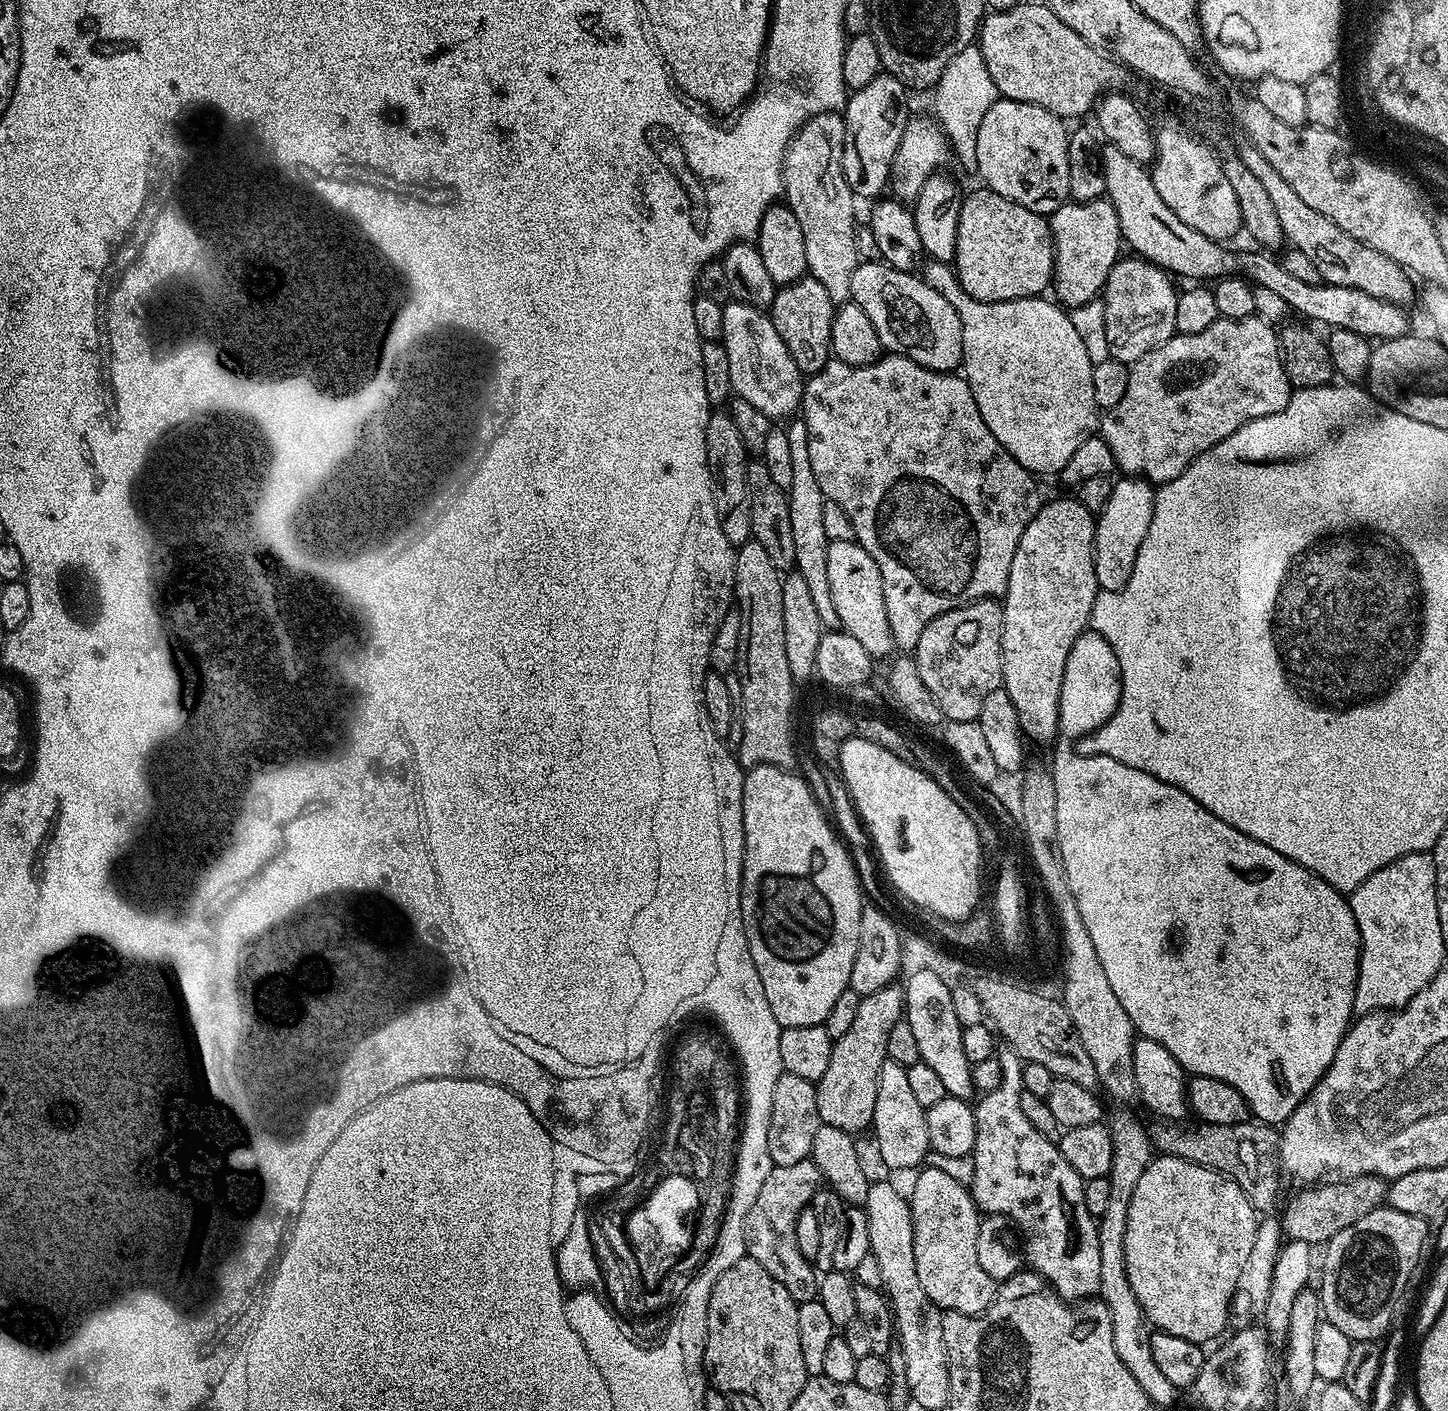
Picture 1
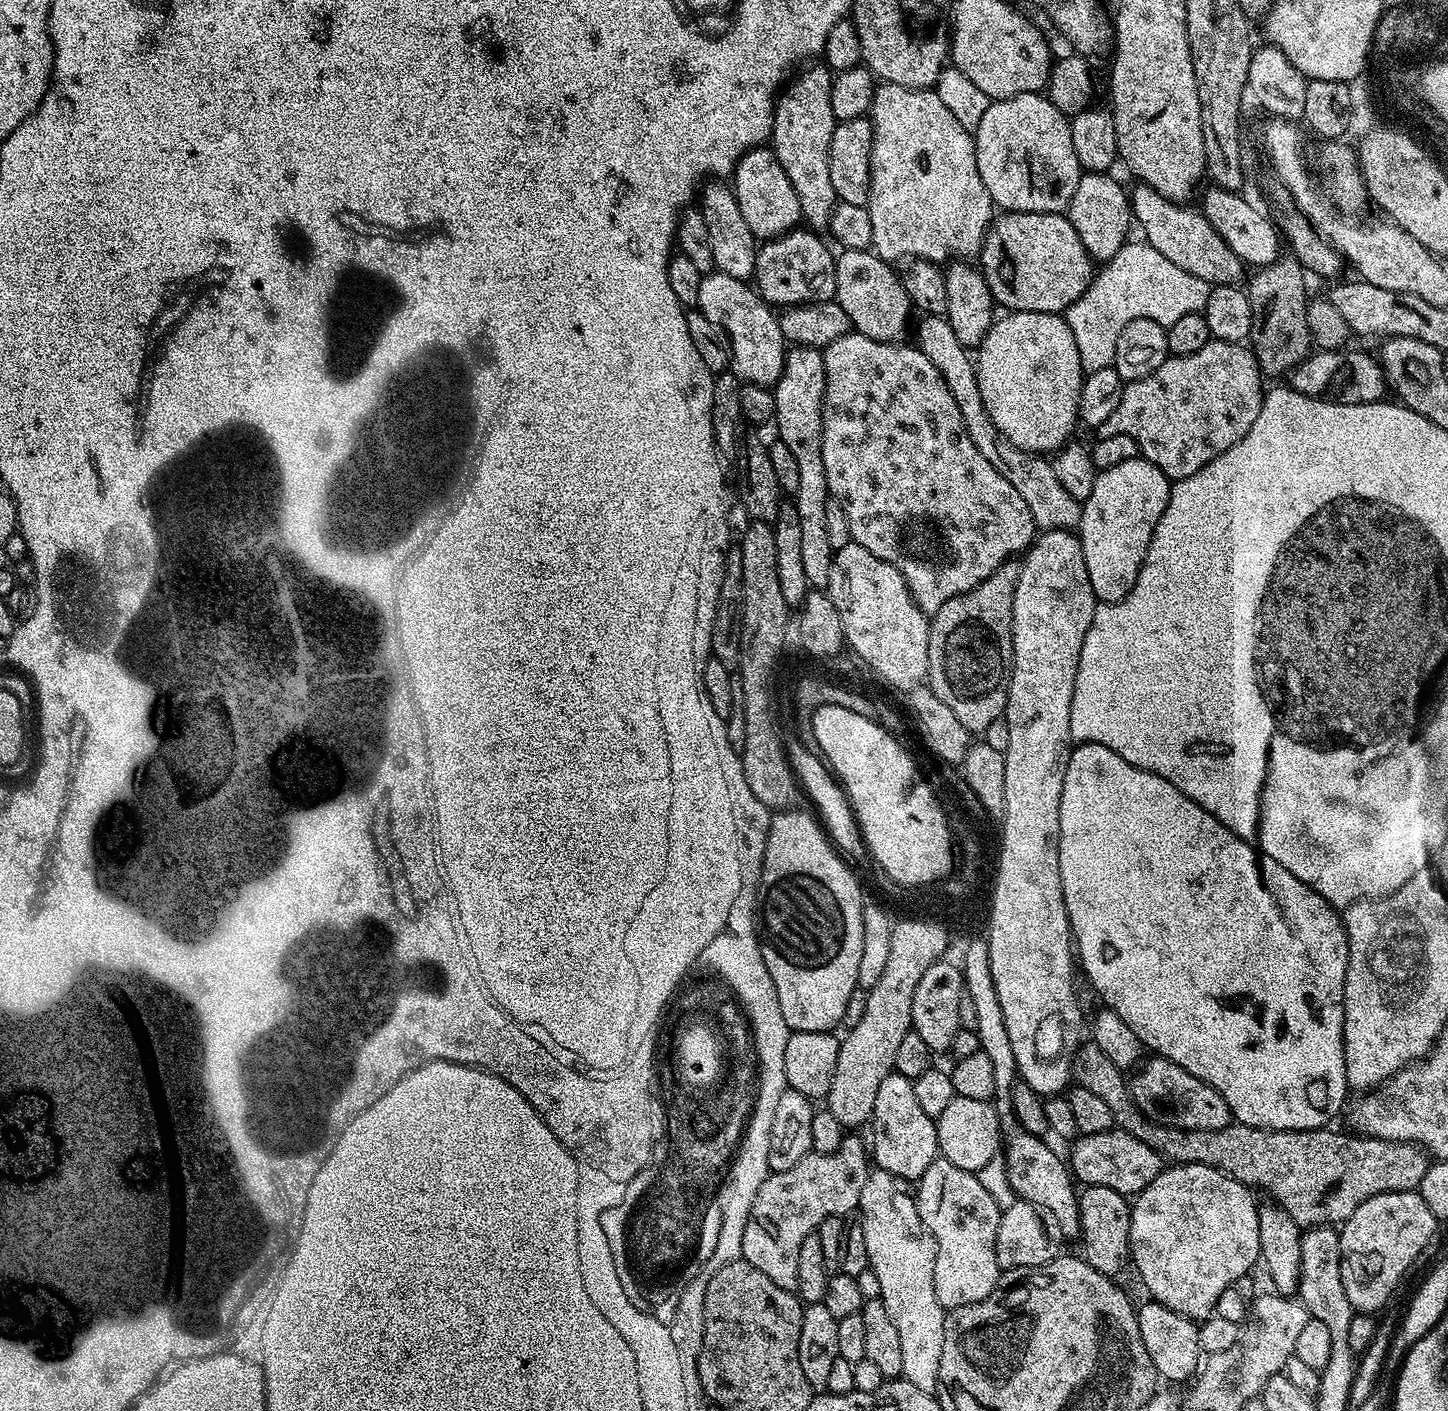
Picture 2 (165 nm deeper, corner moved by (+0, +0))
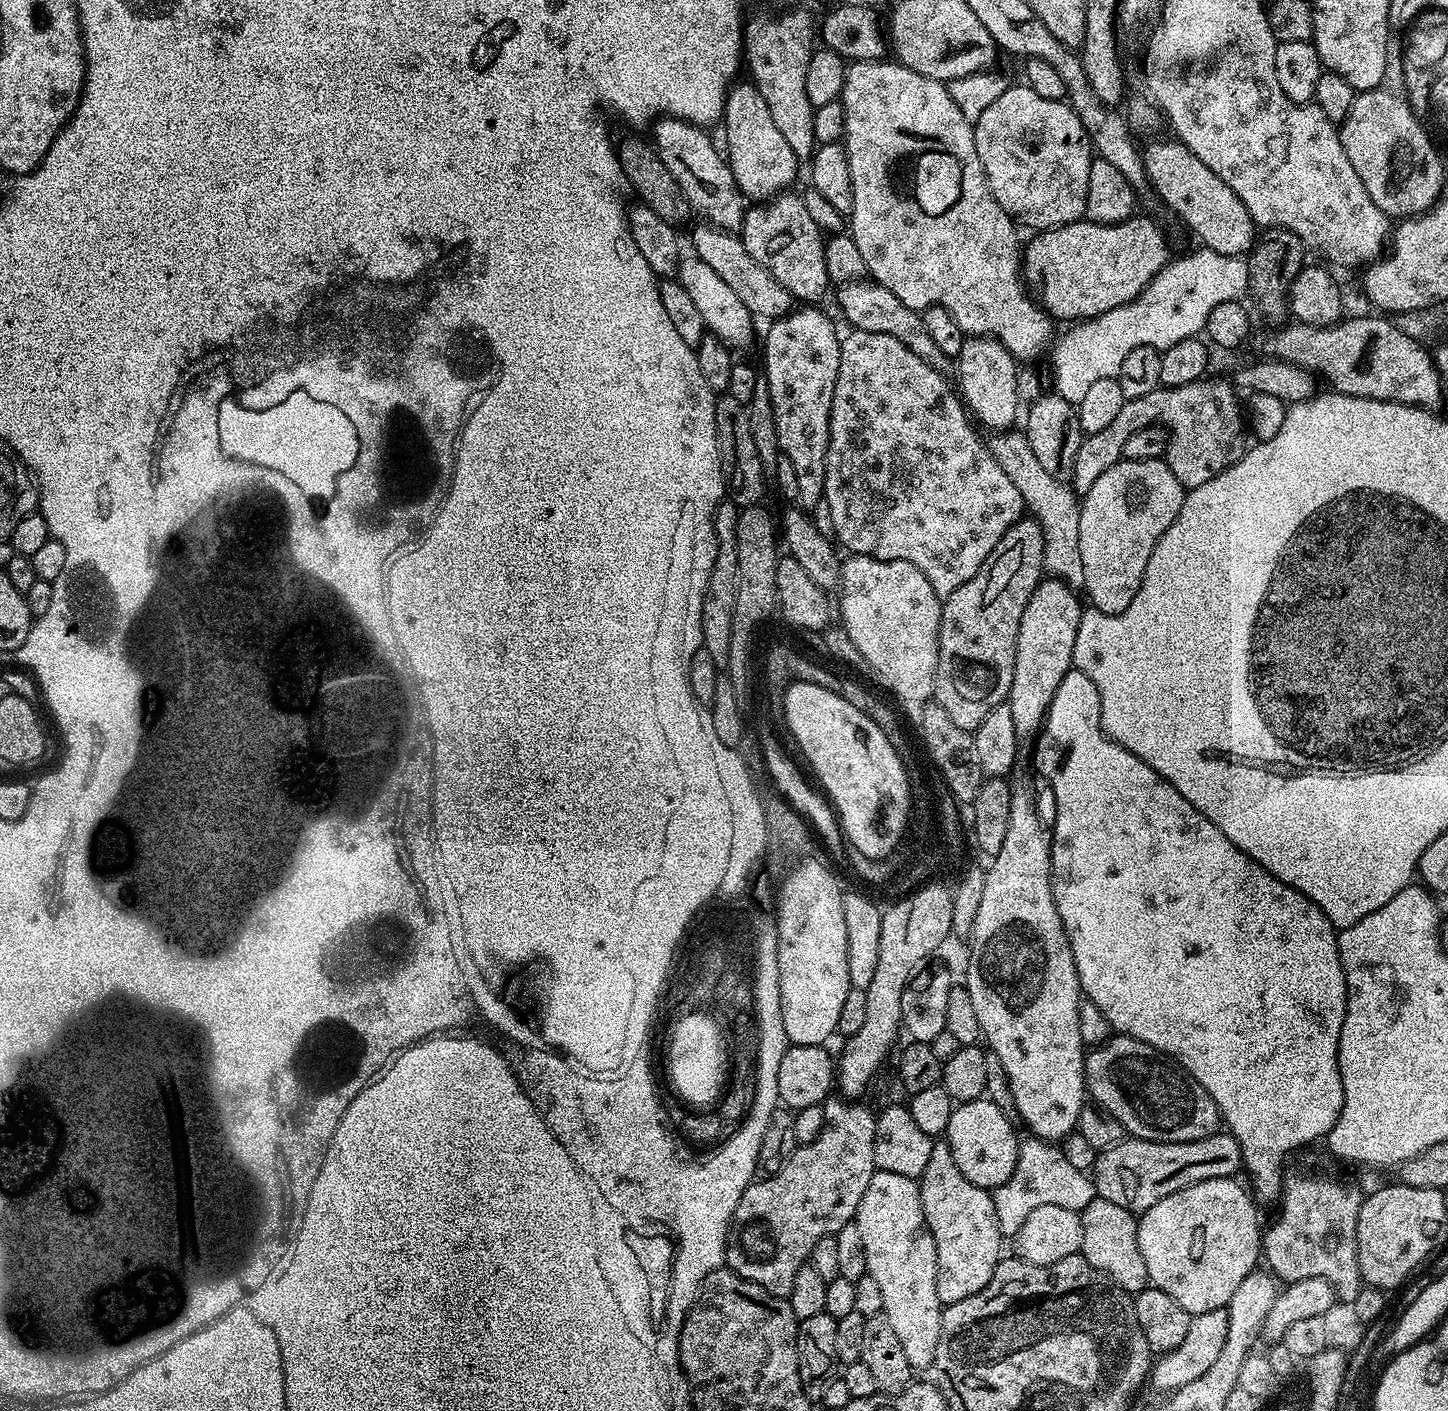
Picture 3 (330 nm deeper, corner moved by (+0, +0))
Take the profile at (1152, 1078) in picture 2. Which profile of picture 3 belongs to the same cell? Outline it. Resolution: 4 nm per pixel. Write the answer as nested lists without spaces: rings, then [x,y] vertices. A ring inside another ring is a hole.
[[[1116,1034],[1103,1044],[1095,1045],[1084,1058],[1084,1083],[1087,1095],[1099,1107],[1114,1114],[1114,1118],[1122,1122],[1125,1133],[1137,1140],[1157,1140],[1163,1144],[1201,1140],[1213,1136],[1222,1124],[1220,1111],[1200,1084],[1181,1071],[1164,1053],[1146,1042],[1135,1040],[1133,1036]]]

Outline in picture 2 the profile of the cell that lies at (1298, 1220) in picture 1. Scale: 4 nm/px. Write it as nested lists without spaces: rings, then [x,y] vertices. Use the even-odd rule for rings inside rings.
[[[1088,1042],[1077,1051],[1072,1066],[1072,1075],[1075,1083],[1081,1088],[1090,1090],[1097,1098],[1102,1098],[1102,1102],[1106,1102],[1106,1107],[1110,1109],[1110,1114],[1114,1121],[1115,1127],[1123,1128],[1125,1132],[1129,1132],[1134,1138],[1138,1138],[1142,1142],[1146,1142],[1146,1146],[1150,1146],[1150,1150],[1154,1150],[1165,1161],[1172,1164],[1201,1164],[1202,1166],[1210,1166],[1219,1172],[1225,1172],[1230,1178],[1234,1178],[1240,1184],[1247,1184],[1249,1189],[1256,1190],[1260,1187],[1262,1191],[1269,1192],[1271,1199],[1275,1201],[1279,1207],[1284,1208],[1290,1214],[1290,1218],[1294,1218],[1294,1222],[1298,1222],[1301,1230],[1309,1228],[1322,1228],[1325,1226],[1340,1226],[1345,1220],[1350,1218],[1350,1214],[1354,1214],[1354,1210],[1358,1210],[1358,1206],[1362,1206],[1362,1202],[1366,1202],[1366,1198],[1374,1198],[1378,1194],[1390,1194],[1391,1192],[1415,1192],[1420,1187],[1422,1178],[1426,1175],[1430,1163],[1429,1153],[1425,1152],[1418,1144],[1403,1144],[1397,1140],[1374,1140],[1371,1136],[1362,1136],[1359,1134],[1351,1134],[1347,1136],[1344,1132],[1332,1132],[1331,1127],[1315,1128],[1314,1130],[1302,1130],[1295,1132],[1294,1130],[1278,1130],[1271,1132],[1265,1128],[1255,1128],[1254,1126],[1246,1126],[1245,1124],[1231,1123],[1227,1124],[1222,1130],[1181,1130],[1181,1128],[1167,1128],[1161,1124],[1155,1124],[1153,1120],[1148,1120],[1136,1109],[1136,1104],[1132,1100],[1132,1090],[1129,1081],[1126,1079],[1125,1073],[1118,1066],[1114,1066],[1114,1062],[1110,1062],[1110,1058],[1106,1058],[1106,1054],[1102,1054],[1102,1050],[1098,1050],[1098,1046]]]

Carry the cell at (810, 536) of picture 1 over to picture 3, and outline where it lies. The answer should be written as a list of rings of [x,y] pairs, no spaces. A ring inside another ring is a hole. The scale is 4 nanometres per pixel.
[[[804,306],[801,312],[789,311],[767,325],[768,337],[764,340],[764,373],[767,381],[769,402],[777,428],[779,451],[794,466],[798,478],[798,500],[805,509],[811,510],[824,495],[824,459],[828,453],[828,415],[832,409],[834,386],[840,365],[840,341],[832,320],[816,306]]]

